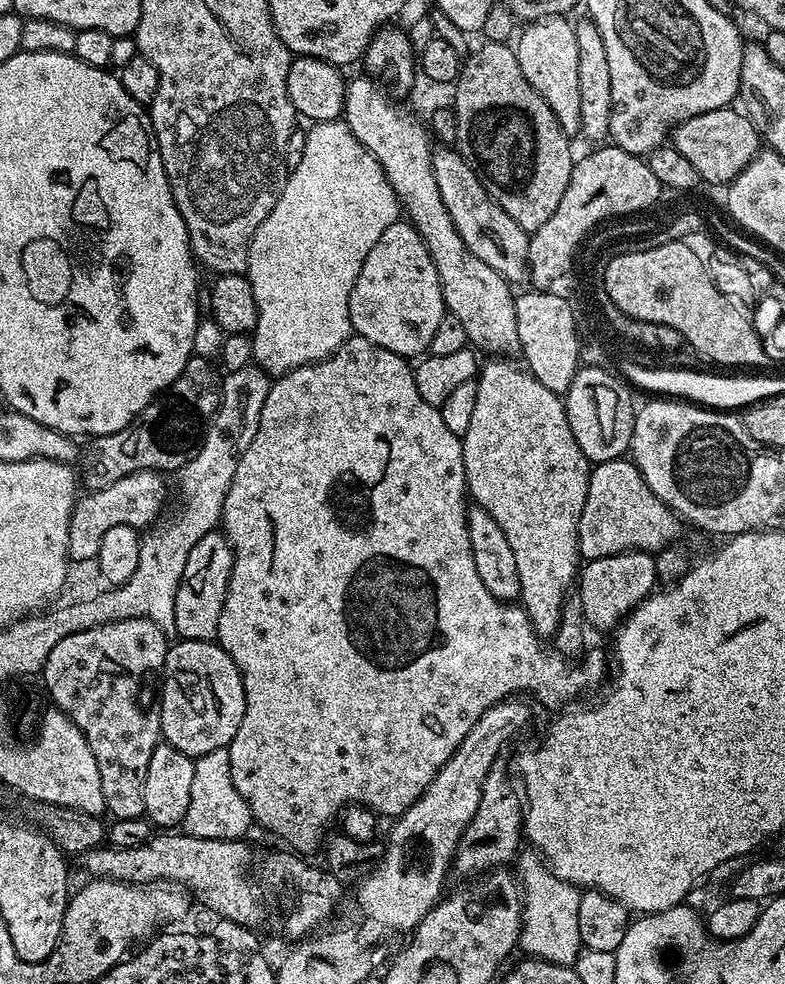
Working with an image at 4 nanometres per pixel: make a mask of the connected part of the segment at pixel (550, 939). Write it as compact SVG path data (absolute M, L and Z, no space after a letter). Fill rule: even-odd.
M528 850L524 857L521 855L518 883L522 893L522 911L520 914L520 943L529 957L554 962L555 964L575 965L581 950L580 935L578 934L578 906L581 893L577 885L566 882L552 873L552 869L542 863L541 857L535 851Z

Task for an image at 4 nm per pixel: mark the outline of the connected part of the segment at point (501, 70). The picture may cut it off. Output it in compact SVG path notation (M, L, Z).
M484 42L481 45L476 53L473 51L461 63L460 74L454 81L456 97L450 101L450 107L456 113L458 126L455 143L480 175L490 198L531 234L550 218L550 214L554 214L554 210L558 210L558 202L562 202L562 194L566 194L566 186L570 186L574 163L572 148L568 145L570 136L562 130L558 118L554 118L554 110L546 106L542 94L526 82L526 74L522 74L522 66L518 66L515 51L508 44Z

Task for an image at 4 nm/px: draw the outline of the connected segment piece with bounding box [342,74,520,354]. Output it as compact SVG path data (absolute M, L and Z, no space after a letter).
M360 74L357 80L347 81L343 123L382 166L394 194L400 200L403 215L418 230L438 270L445 309L457 315L462 322L468 335L467 343L477 349L486 348L492 352L490 354L515 353L520 343L514 314L516 296L508 289L511 288L509 281L490 270L490 266L486 266L486 262L482 262L482 258L478 258L466 246L466 242L462 242L446 206L442 206L438 182L434 182L429 133L426 128L424 133L423 126L406 109L399 108L395 103L399 104L377 81Z

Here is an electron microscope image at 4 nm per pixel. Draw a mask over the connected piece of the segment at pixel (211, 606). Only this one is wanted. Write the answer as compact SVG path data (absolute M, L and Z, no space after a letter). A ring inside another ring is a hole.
M223 531L207 532L198 538L198 542L194 542L194 550L190 550L190 558L186 558L186 570L182 570L178 594L174 594L174 626L179 639L216 640L218 618L222 618L222 606L226 602L231 573L232 544Z

